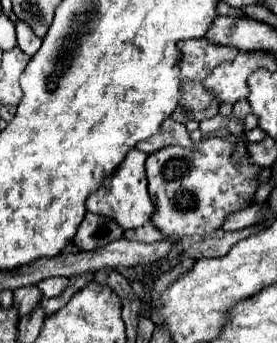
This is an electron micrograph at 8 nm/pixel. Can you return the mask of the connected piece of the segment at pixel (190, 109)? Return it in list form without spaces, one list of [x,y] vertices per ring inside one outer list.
[[[188,39],[188,41],[180,41],[178,43],[180,51],[182,51],[182,61],[180,61],[180,79],[182,79],[182,101],[176,107],[176,111],[172,113],[172,119],[178,123],[188,123],[192,119],[196,121],[204,121],[210,119],[218,113],[220,103],[216,103],[216,95],[212,95],[212,91],[208,91],[206,87],[202,87],[202,81],[206,79],[206,75],[212,73],[212,69],[222,63],[222,61],[230,61],[236,57],[238,49],[230,47],[230,45],[218,45],[212,43],[208,39]]]

